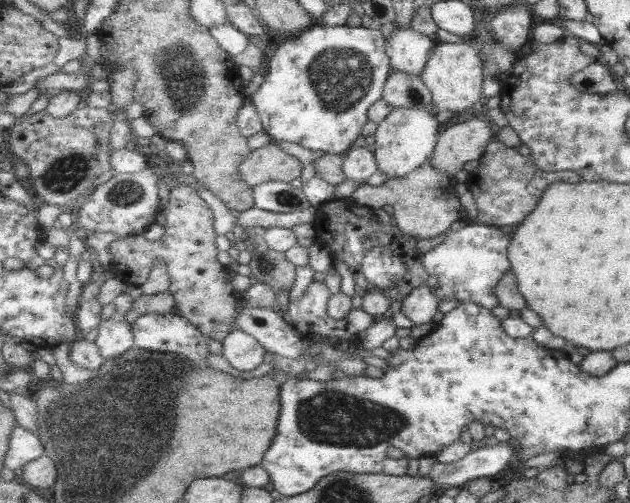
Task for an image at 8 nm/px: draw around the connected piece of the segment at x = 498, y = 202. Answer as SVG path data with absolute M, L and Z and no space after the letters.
M492 140L481 158L479 167L469 172L466 184L474 194L479 218L486 225L521 225L539 207L541 198L551 184L559 182L578 183L584 180L576 171L556 171L549 173L532 163L532 157L520 155L518 148L506 146L504 142Z

